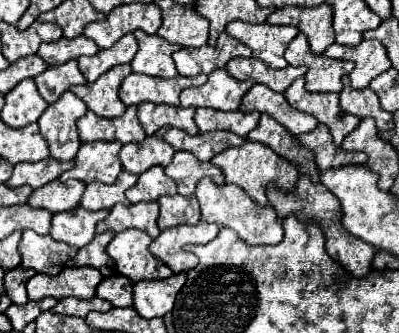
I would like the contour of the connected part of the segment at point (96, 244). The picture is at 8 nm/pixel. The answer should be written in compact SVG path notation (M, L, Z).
M98 233L92 241L82 247L74 258L76 267L90 266L98 269L102 277L110 277L114 273L114 261L106 253L106 245L112 241L114 233Z

